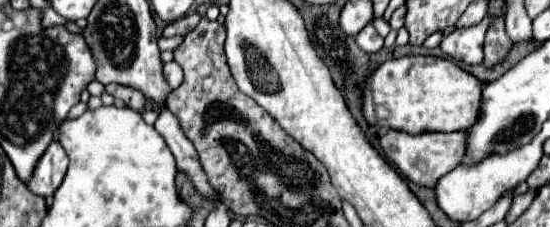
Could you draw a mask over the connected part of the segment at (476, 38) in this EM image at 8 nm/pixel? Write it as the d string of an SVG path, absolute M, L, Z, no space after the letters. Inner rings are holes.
M486 16L477 27L453 31L441 41L443 53L467 65L481 65L483 63L483 39L491 21L492 17Z

